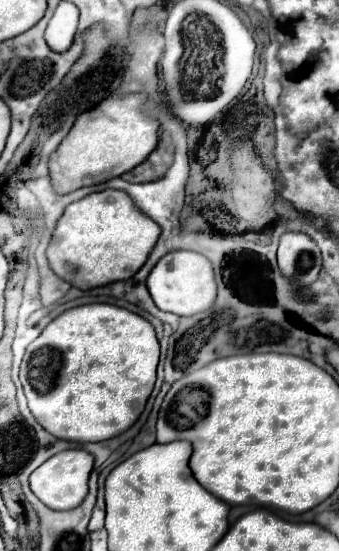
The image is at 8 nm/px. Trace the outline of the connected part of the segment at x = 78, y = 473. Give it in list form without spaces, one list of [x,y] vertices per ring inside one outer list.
[[[64,450],[52,458],[48,458],[42,466],[38,466],[30,474],[30,490],[44,502],[48,508],[54,510],[70,510],[82,504],[88,494],[88,476],[92,470],[94,458],[86,450]]]

